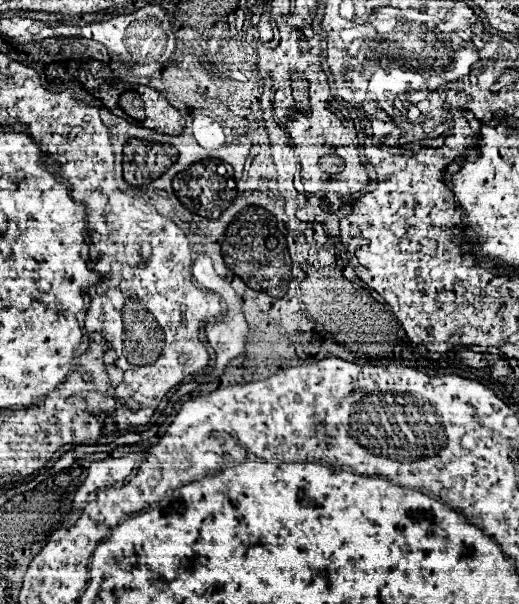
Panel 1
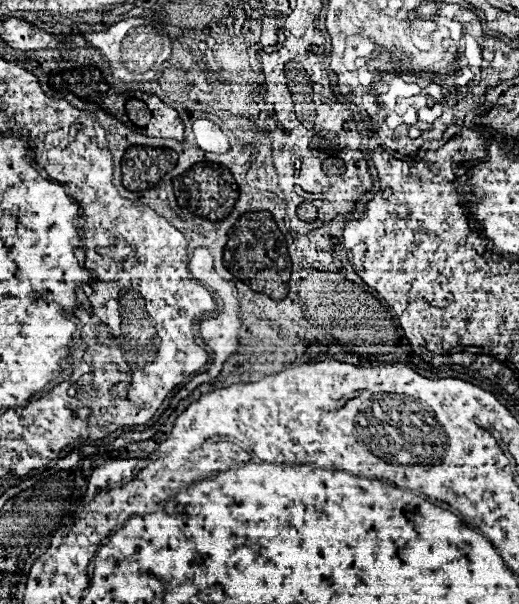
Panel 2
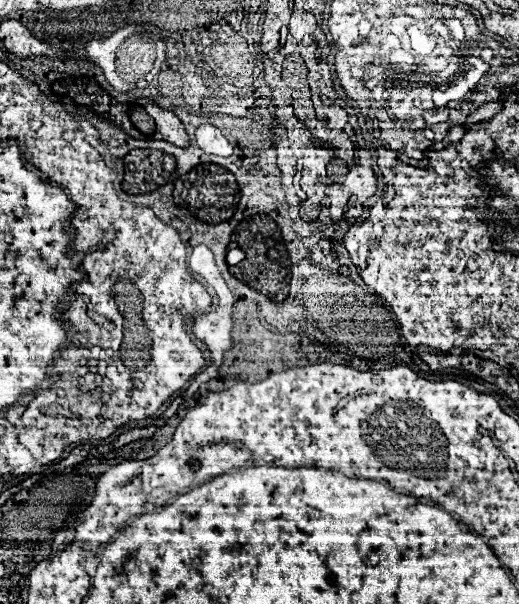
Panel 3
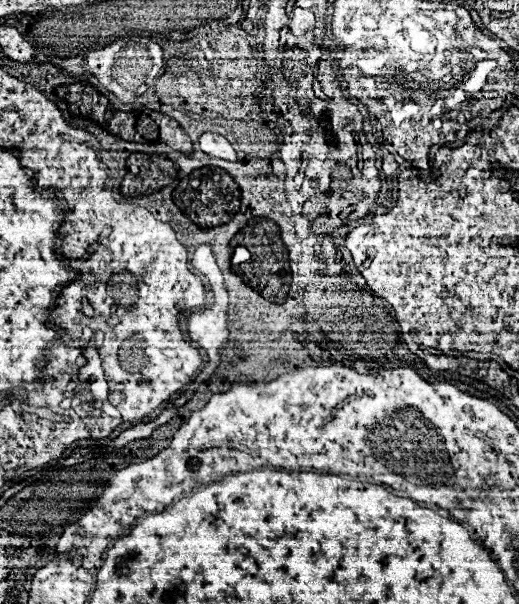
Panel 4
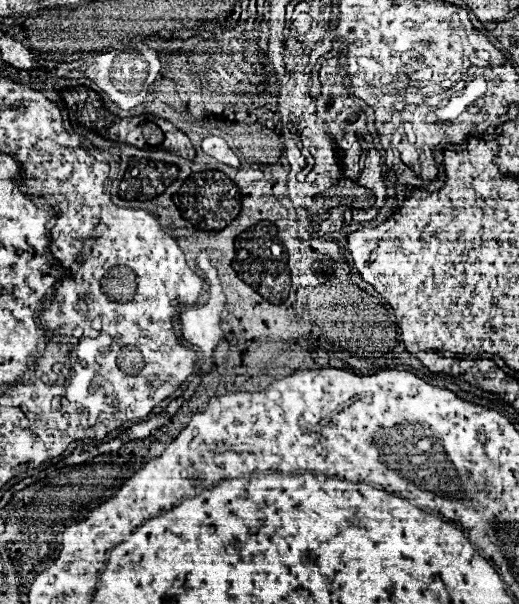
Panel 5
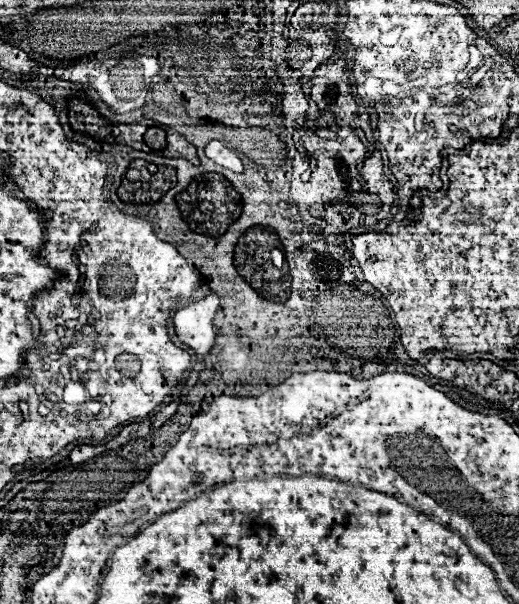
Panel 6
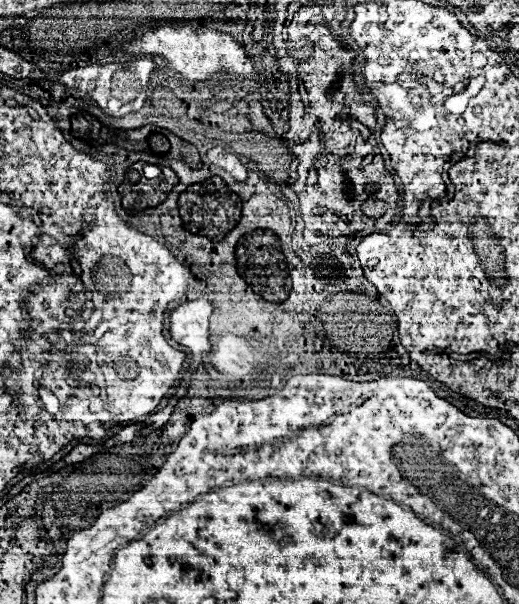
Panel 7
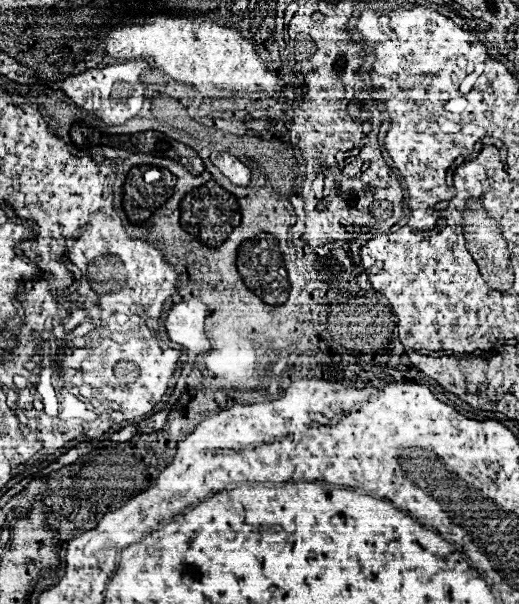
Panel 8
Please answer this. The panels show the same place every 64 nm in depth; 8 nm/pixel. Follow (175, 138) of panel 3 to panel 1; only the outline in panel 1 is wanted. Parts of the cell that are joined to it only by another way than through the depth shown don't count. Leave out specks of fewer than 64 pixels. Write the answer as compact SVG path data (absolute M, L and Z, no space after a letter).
M140 86L142 88L142 100L146 104L146 120L142 122L144 128L152 128L156 132L166 134L180 134L184 130L184 118L180 112L170 106L170 102L164 98L162 92Z

